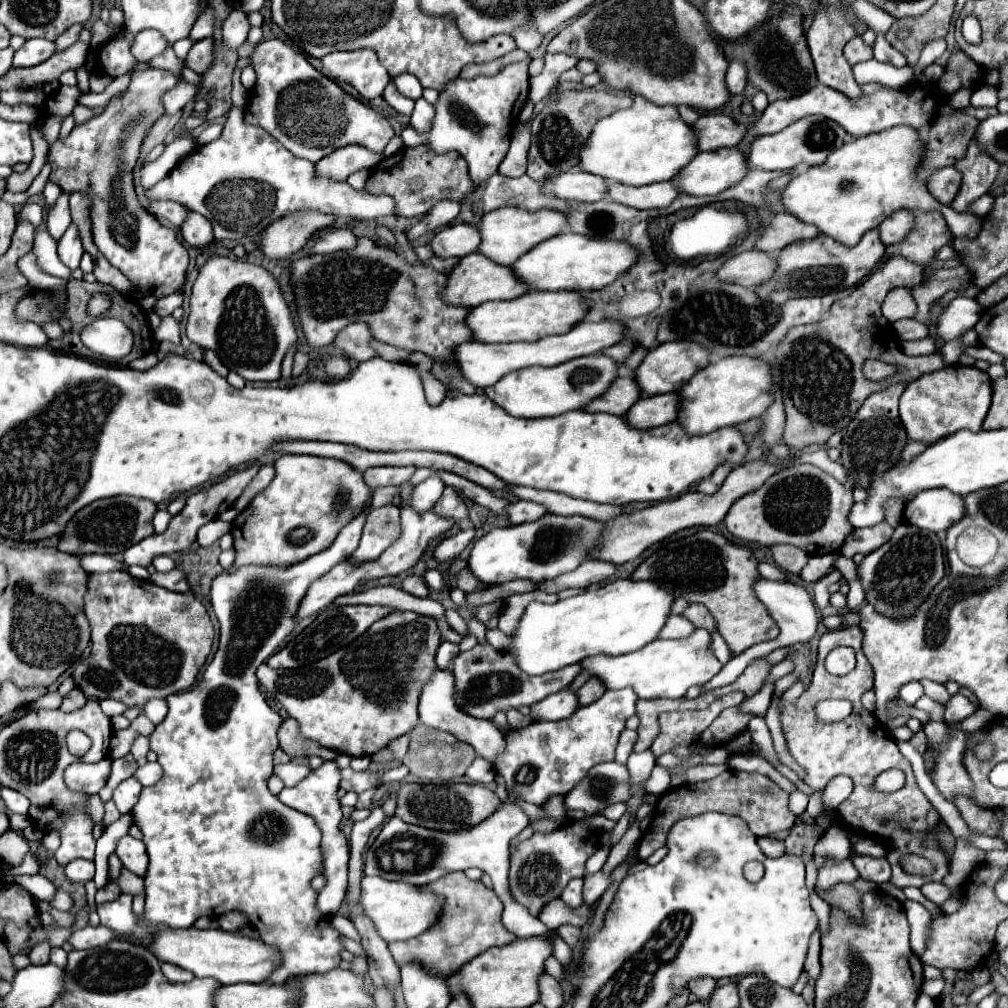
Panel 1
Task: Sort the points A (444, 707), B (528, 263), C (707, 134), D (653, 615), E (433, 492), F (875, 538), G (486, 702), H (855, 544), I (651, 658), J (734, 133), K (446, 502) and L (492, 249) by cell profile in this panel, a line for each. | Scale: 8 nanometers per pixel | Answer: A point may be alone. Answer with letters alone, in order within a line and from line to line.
A
B
C J
D
E
F H
G
I
K
L

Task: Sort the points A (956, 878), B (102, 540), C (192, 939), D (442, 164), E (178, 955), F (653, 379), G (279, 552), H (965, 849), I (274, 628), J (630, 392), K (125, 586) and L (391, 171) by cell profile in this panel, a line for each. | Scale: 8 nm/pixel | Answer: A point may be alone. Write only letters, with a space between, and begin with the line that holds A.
A H
B
C E
D L
F
G
I
J
K

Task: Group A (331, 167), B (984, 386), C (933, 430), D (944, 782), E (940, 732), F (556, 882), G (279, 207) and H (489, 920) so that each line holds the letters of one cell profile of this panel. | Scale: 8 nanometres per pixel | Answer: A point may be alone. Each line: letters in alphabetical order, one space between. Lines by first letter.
A
B C
D E
F
G
H

